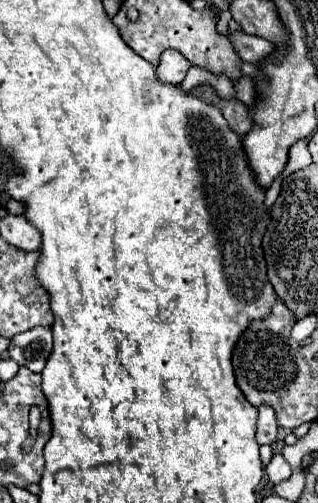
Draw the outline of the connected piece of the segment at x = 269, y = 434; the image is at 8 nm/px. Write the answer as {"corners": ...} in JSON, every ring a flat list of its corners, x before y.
{"corners":[[268,405,258,407,258,433,256,441,260,445,274,445,278,443,278,423,276,423,276,411]]}

